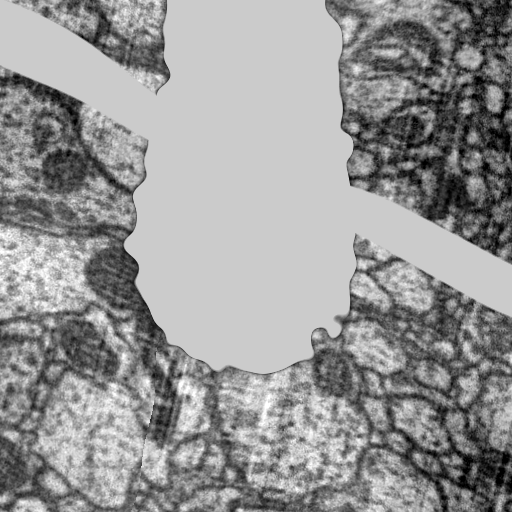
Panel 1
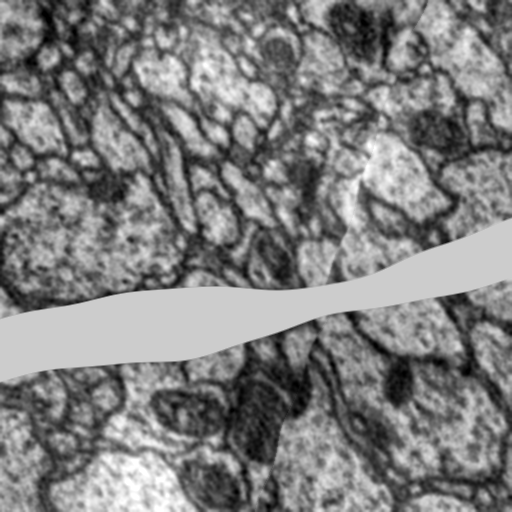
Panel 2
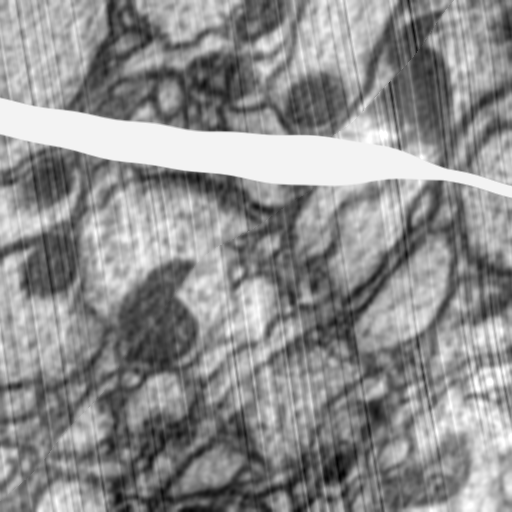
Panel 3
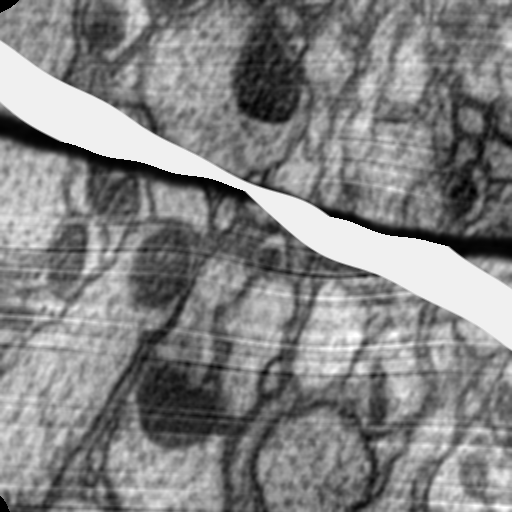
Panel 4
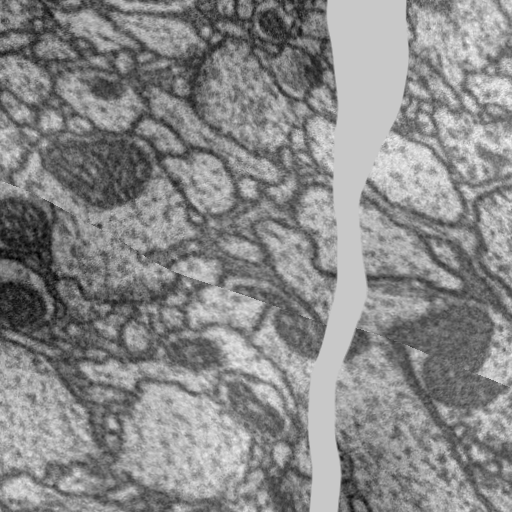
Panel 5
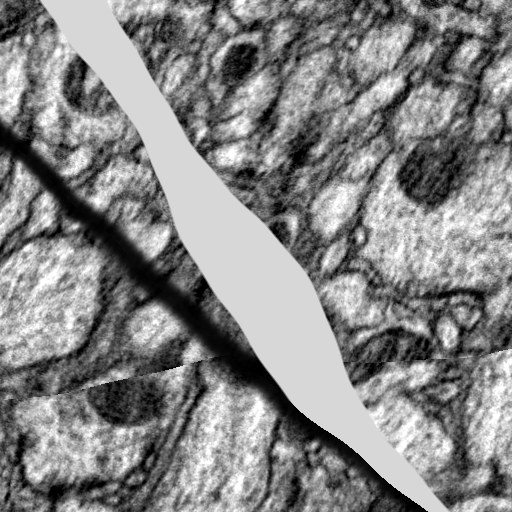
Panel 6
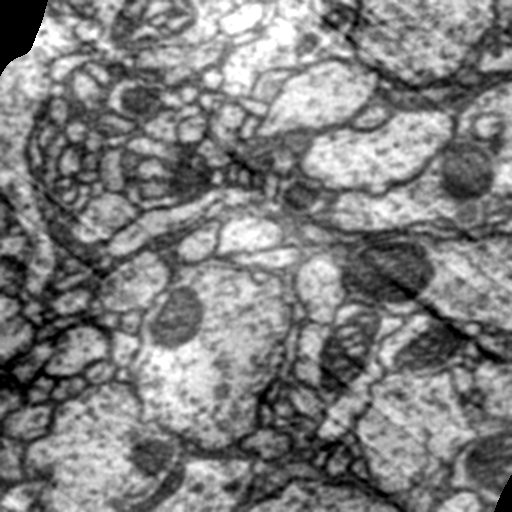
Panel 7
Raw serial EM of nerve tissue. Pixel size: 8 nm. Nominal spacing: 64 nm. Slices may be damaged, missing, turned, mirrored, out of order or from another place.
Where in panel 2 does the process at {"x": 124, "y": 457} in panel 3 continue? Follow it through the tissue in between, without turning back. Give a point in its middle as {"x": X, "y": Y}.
{"x": 74, "y": 87}

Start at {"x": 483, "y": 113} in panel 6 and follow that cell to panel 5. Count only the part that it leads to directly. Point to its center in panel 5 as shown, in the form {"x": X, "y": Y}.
{"x": 51, "y": 121}

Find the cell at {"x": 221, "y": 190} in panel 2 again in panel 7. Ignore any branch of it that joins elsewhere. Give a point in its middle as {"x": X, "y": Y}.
{"x": 194, "y": 247}

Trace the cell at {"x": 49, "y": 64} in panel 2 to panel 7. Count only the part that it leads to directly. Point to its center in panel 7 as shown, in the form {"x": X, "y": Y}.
{"x": 34, "y": 310}

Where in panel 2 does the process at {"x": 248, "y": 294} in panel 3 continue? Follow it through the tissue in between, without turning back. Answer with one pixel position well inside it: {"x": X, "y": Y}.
{"x": 220, "y": 226}

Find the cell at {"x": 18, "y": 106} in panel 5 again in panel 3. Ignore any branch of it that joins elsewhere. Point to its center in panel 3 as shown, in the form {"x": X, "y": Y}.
{"x": 109, "y": 363}

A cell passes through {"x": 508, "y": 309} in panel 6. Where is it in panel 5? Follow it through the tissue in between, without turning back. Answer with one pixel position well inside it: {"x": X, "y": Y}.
{"x": 83, "y": 311}

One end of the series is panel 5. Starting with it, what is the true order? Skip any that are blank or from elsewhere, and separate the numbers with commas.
5, 3, 4, 6, 7, 1, 2

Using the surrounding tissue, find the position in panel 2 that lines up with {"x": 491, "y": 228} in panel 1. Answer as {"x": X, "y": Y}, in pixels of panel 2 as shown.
{"x": 148, "y": 0}

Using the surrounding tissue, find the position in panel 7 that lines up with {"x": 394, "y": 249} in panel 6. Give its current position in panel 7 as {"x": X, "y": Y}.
{"x": 252, "y": 314}

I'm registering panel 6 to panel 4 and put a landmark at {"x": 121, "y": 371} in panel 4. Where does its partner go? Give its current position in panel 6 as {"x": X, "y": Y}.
{"x": 191, "y": 421}

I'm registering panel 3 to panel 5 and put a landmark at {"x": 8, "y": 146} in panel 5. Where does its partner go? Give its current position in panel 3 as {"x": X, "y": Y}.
{"x": 81, "y": 335}

